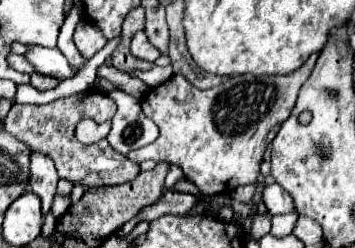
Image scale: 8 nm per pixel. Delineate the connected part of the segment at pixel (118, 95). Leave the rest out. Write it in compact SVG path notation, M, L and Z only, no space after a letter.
M114 91L110 93L110 97L116 101L118 111L112 119L108 143L118 153L128 155L130 151L140 149L158 137L156 123L142 113L138 99L130 97L124 91Z

